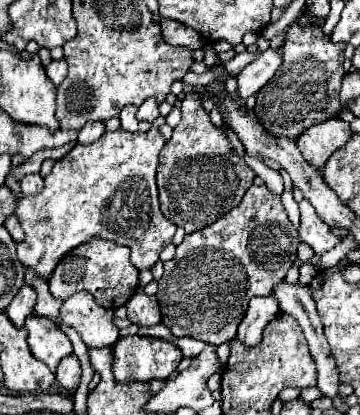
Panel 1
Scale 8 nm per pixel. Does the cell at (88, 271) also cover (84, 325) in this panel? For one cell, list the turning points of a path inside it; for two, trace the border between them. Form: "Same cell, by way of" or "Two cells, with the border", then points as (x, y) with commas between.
Two cells, with the border (62, 300), (71, 297), (77, 291), (85, 290), (93, 294), (95, 301), (101, 307), (113, 310)

